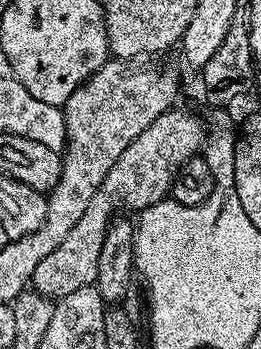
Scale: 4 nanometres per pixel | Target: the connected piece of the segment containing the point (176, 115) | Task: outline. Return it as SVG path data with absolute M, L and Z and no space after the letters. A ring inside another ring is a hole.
M181 107L168 109L118 159L114 159L114 167L102 179L102 187L94 191L94 199L86 206L86 211L74 228L34 271L31 284L35 292L49 299L59 299L78 291L78 287L95 285L98 275L98 259L102 252L102 239L106 239L108 226L124 209L139 211L156 205L171 194L176 173L191 157L197 156L203 150L206 140L204 125L192 113L187 113Z

